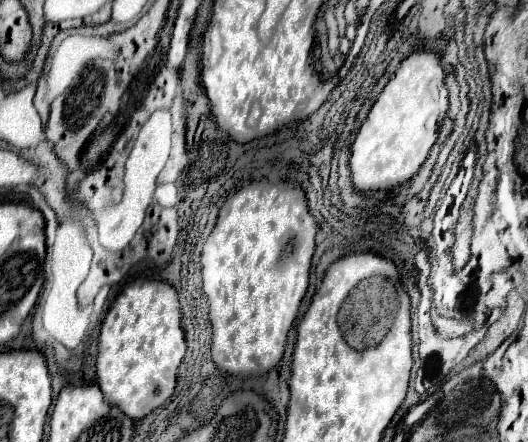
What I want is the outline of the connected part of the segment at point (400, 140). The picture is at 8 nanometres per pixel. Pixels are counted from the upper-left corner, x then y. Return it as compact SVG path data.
M426 50L412 52L386 84L356 134L354 154L350 156L350 180L354 188L358 192L376 192L408 182L436 142L446 110L448 90L438 54Z

